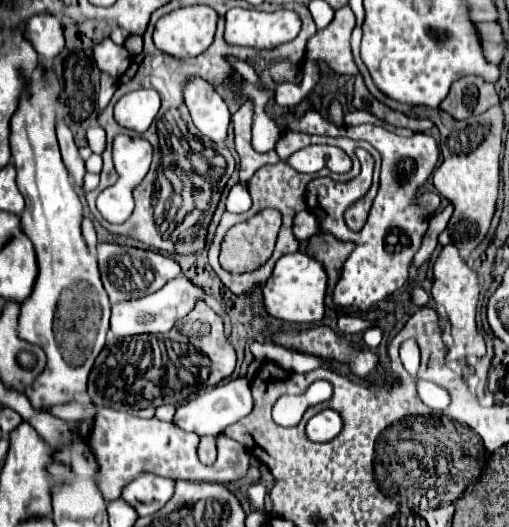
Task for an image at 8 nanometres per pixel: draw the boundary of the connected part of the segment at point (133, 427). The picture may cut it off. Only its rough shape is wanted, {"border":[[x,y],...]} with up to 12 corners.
{"border":[[95,415],[91,451],[105,501],[149,471],[231,483],[249,453],[217,439],[217,461],[197,457],[199,435],[175,423]]}

